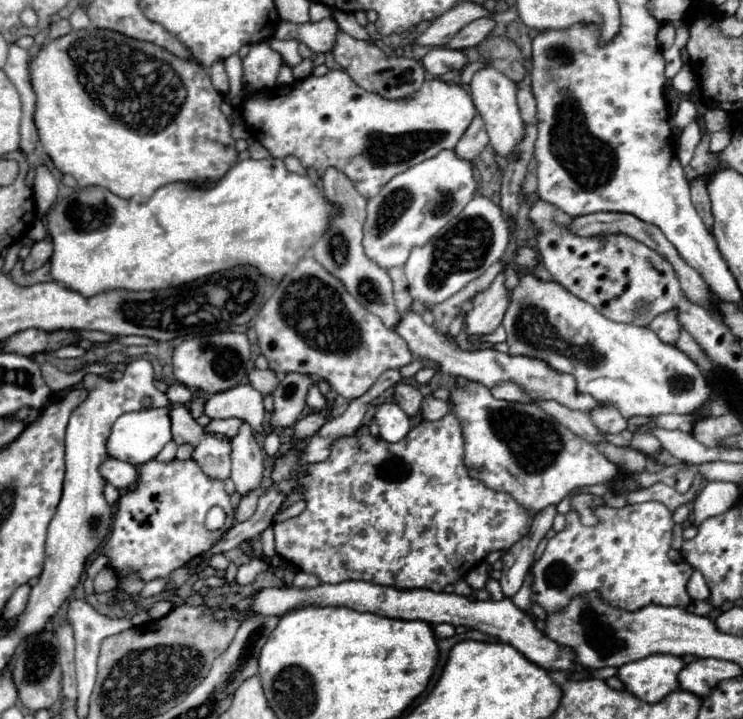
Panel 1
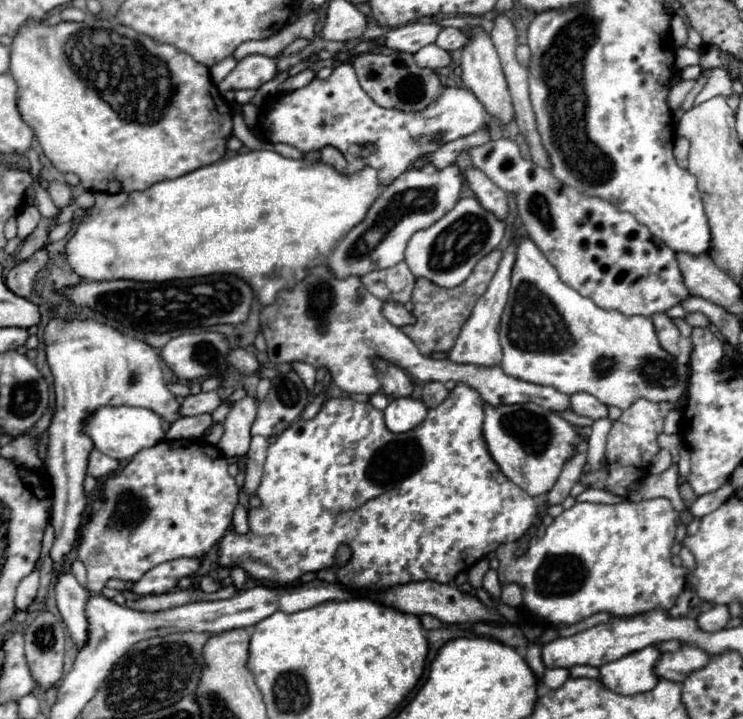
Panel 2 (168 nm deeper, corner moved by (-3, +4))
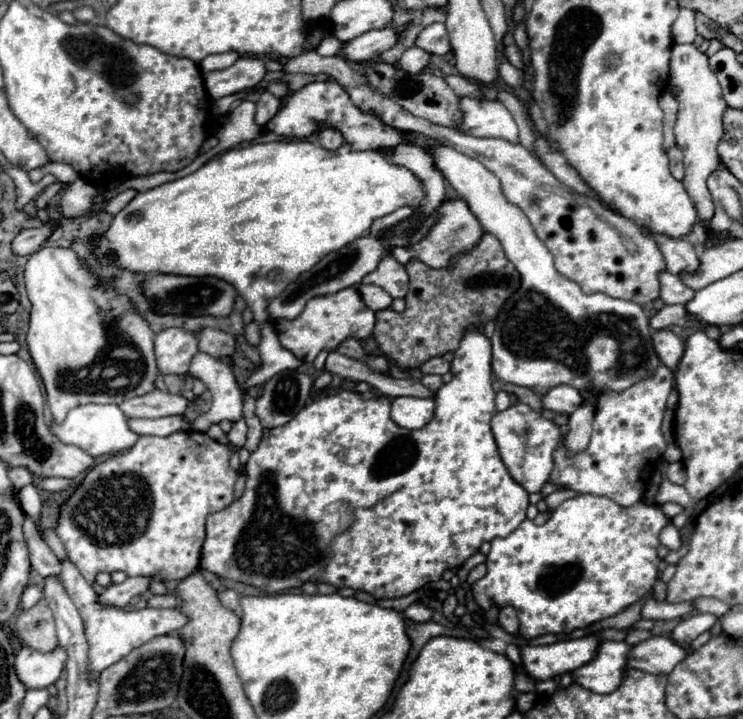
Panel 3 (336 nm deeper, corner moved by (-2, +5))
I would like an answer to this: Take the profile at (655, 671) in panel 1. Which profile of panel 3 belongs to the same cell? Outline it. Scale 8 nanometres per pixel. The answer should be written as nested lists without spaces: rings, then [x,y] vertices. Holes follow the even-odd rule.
[[[604,640],[598,648],[596,658],[572,672],[574,682],[598,694],[614,692],[616,688],[620,688],[620,680],[624,680],[628,648],[632,648],[632,644],[628,642]]]

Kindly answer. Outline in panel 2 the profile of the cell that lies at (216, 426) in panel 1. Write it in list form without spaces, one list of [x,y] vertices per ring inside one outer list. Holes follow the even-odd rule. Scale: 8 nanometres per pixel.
[[[197,415],[197,417],[179,417],[169,425],[165,431],[165,439],[197,439],[203,431],[211,425],[211,415]]]

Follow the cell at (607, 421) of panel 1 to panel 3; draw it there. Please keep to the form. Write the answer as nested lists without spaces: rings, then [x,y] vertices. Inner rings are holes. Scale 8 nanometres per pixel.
[[[562,384],[562,386],[550,388],[546,392],[546,396],[542,396],[542,402],[544,402],[546,410],[572,414],[580,404],[584,404],[584,396],[576,388]]]

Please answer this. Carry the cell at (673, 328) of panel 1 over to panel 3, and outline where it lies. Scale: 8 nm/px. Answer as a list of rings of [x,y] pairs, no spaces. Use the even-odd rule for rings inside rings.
[[[656,330],[656,332],[652,332],[652,342],[654,342],[654,350],[660,356],[662,364],[676,370],[682,354],[684,354],[682,340],[672,330]]]

